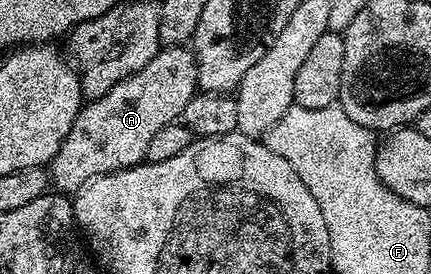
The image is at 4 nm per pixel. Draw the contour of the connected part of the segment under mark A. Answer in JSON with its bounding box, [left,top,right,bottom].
[49,47,197,195]

